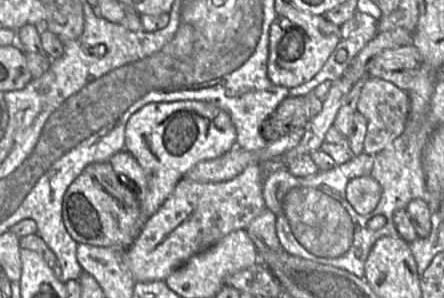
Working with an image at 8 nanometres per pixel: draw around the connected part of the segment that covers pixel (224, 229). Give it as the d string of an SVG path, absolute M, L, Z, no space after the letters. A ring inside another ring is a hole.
M343 74L333 84L323 101L319 115L311 120L298 146L278 159L247 166L235 178L216 183L202 183L182 177L172 194L158 211L144 223L138 237L124 254L123 263L135 282L165 281L191 257L216 244L227 234L247 229L250 222L265 209L263 184L266 176L279 167L287 167L298 156L320 150L327 131L334 125L344 97L352 82Z

